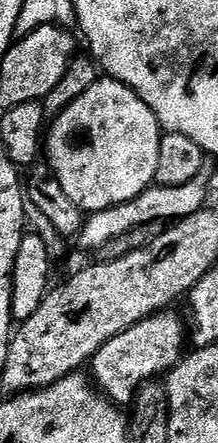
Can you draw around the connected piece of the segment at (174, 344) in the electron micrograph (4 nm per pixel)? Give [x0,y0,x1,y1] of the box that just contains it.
[93,310,188,405]

